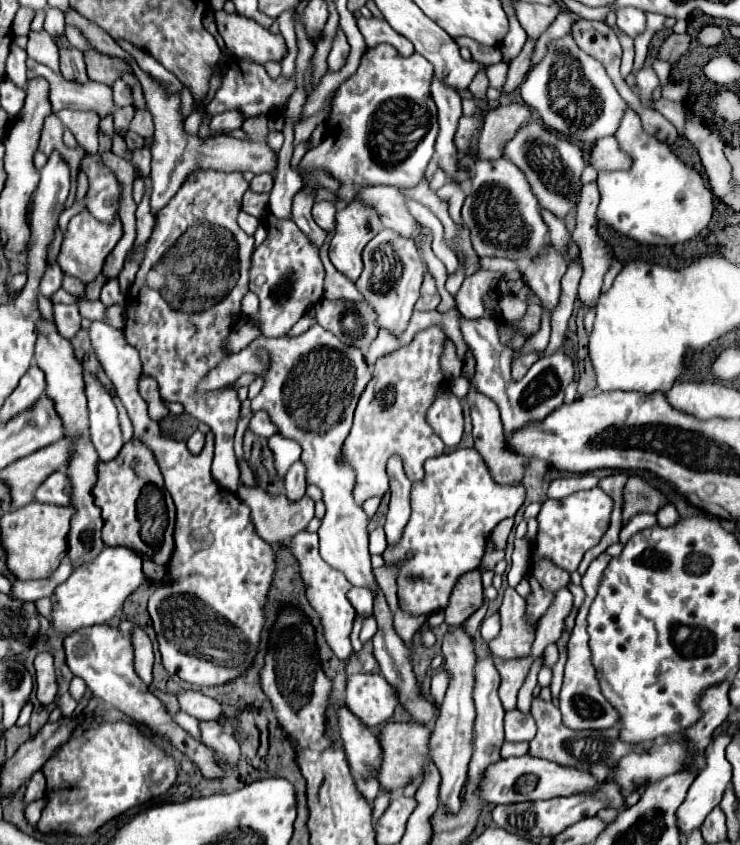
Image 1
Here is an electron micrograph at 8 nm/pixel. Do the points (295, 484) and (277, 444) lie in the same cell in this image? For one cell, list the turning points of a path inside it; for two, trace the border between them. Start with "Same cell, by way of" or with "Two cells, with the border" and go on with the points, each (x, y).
Two cells, with the border (283, 481), (285, 481), (286, 474), (288, 473), (288, 470), (292, 467), (292, 464), (295, 464), (297, 461), (300, 461)

